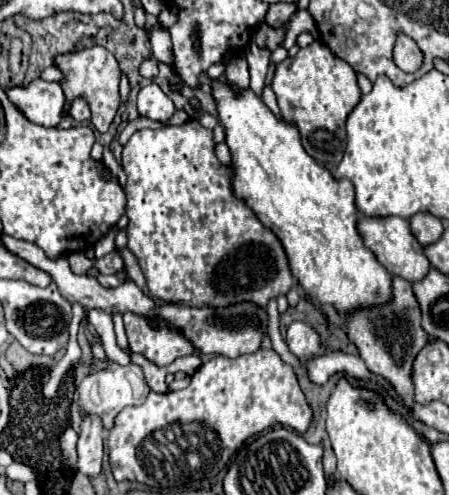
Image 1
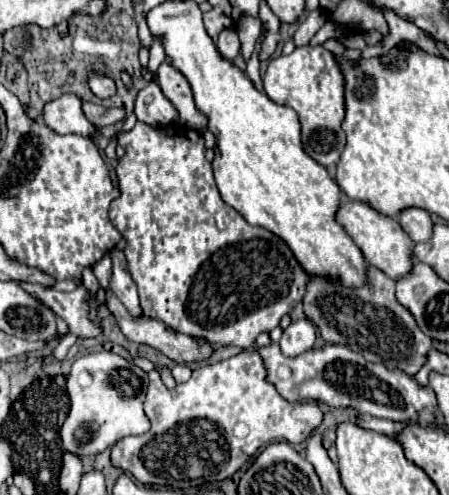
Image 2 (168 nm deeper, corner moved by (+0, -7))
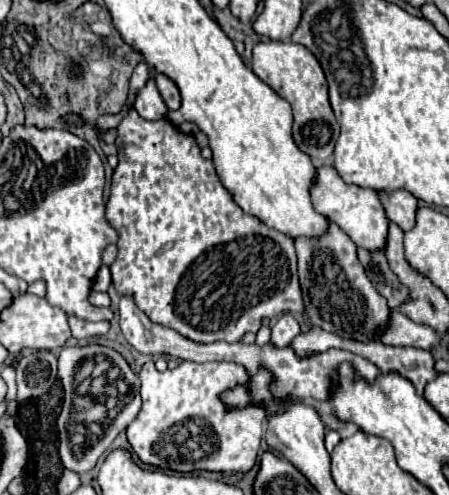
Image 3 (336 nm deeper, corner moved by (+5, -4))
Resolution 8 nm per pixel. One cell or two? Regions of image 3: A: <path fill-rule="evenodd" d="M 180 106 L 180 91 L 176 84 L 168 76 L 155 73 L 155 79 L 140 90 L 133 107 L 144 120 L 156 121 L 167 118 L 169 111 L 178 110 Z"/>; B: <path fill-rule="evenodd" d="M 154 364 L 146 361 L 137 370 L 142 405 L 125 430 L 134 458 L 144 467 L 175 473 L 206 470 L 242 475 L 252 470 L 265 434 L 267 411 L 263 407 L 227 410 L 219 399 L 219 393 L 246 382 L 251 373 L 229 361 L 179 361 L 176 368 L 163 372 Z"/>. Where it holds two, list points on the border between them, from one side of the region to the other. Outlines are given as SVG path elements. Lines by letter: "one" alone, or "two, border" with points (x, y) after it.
A: two, border (155, 79), (157, 91), (169, 110)
B: one

